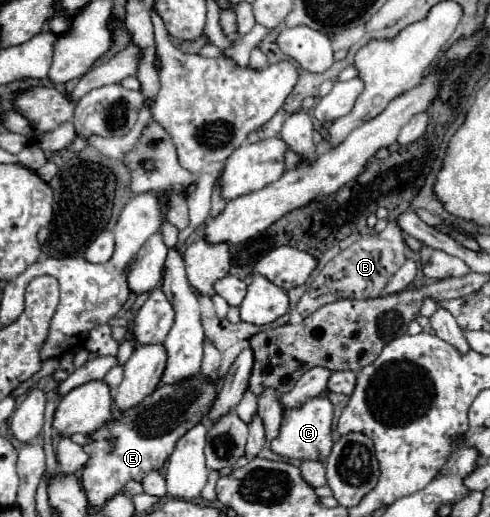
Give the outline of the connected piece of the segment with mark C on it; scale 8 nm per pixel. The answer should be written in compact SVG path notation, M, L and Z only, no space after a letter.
M317 396L299 404L295 408L283 408L279 436L271 440L271 450L283 458L297 460L325 460L331 452L331 422L333 422L333 402L327 396Z

